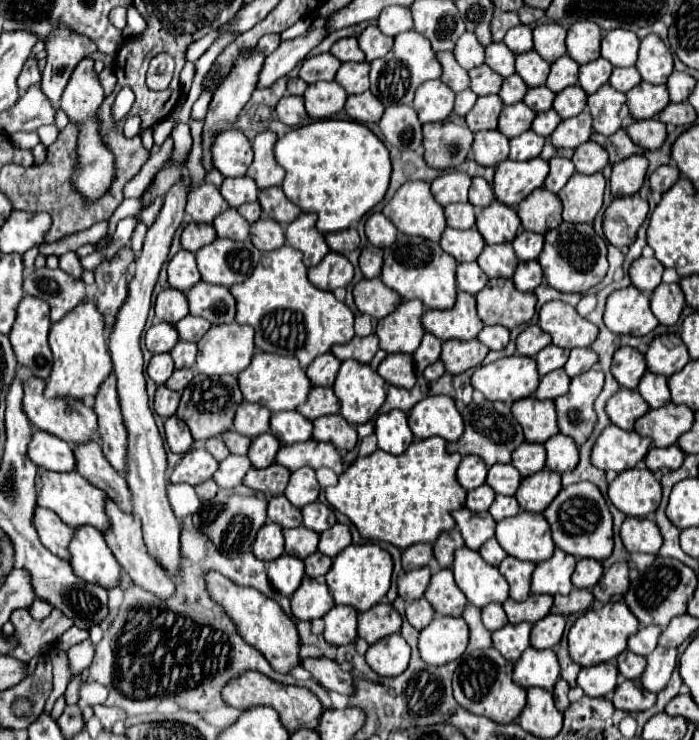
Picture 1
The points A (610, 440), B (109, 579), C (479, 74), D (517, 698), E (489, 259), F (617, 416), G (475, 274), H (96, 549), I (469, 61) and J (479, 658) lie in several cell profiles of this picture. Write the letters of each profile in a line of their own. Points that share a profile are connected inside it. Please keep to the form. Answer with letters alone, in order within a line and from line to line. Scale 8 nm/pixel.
A
B H
C
D J
E
F
G
I

